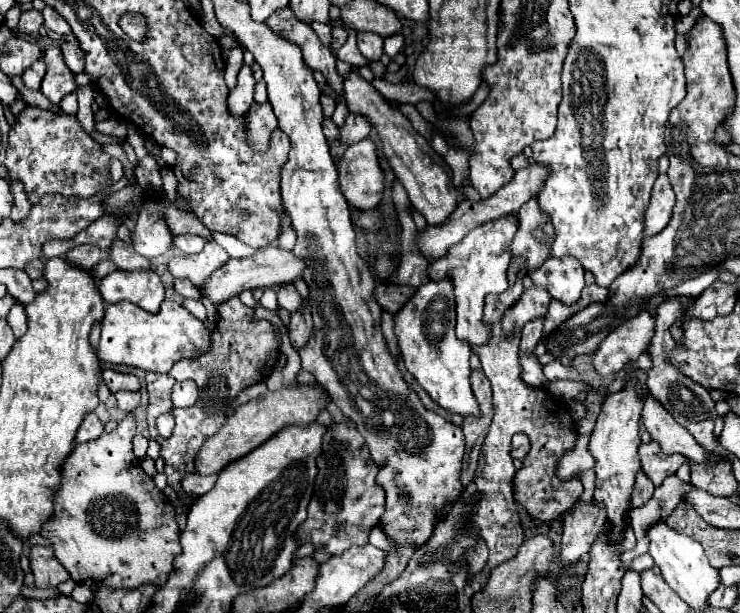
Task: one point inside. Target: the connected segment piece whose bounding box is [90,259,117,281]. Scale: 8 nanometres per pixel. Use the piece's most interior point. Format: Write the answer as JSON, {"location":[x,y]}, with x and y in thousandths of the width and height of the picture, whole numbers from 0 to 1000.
{"location":[139,437]}

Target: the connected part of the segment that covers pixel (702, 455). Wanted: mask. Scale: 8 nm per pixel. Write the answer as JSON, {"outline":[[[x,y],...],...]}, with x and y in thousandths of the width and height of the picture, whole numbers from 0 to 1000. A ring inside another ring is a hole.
{"outline":[[[878,641],[870,651],[870,667],[868,667],[868,690],[870,700],[878,706],[881,719],[886,719],[900,742],[919,739],[932,746],[935,752],[965,752],[973,749],[970,742],[954,739],[932,706],[914,690],[914,684],[889,657],[886,648]]]}

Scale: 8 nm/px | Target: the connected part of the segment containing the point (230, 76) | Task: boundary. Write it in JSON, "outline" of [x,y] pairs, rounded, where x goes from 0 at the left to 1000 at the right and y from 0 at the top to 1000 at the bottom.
{"outline":[[[320,75],[308,86],[303,88],[304,96],[304,134],[307,142],[312,147],[320,137],[320,119],[330,104],[328,101],[328,82]]]}

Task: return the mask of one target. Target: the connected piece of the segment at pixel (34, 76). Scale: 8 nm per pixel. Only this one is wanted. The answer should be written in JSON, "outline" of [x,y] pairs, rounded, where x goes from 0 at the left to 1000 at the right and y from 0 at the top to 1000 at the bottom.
{"outline":[[[51,96],[41,113],[35,113],[35,116],[30,119],[32,139],[35,139],[38,145],[51,148],[51,145],[54,145],[54,132],[57,132],[57,126],[59,126],[59,116],[62,116],[62,109],[57,106],[57,96]]]}

